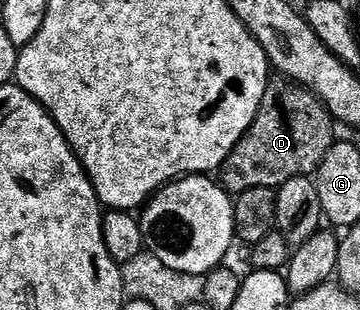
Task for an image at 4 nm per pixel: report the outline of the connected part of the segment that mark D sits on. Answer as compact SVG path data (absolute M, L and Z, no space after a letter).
M274 78L263 93L255 121L220 168L220 182L226 191L240 193L260 187L276 189L300 175L312 176L334 145L333 127L333 116L317 96L290 79Z

